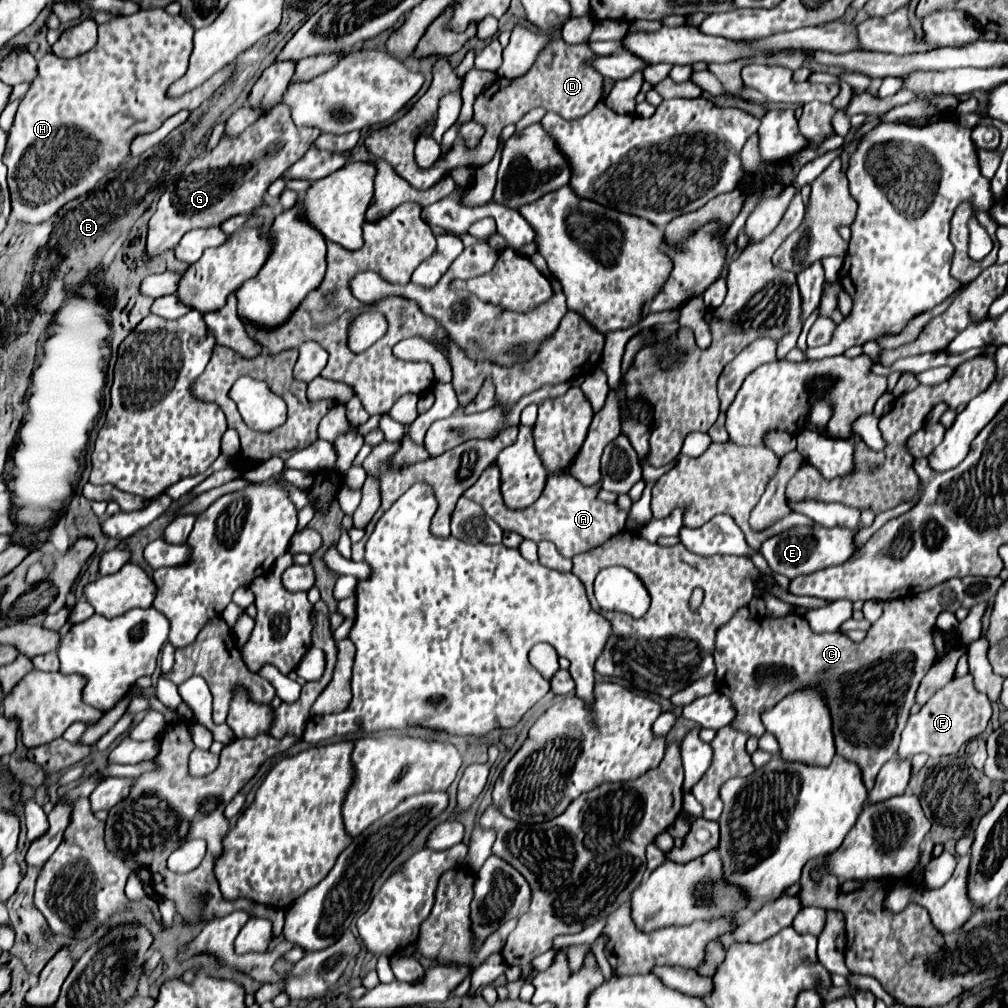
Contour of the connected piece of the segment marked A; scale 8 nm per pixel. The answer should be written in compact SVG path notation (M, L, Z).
M572 387L568 389L566 395L548 399L540 405L538 421L534 425L534 447L542 459L544 469L548 471L548 479L540 499L528 509L512 511L504 505L500 495L500 471L496 463L492 463L492 467L488 467L488 471L484 471L484 475L480 475L480 479L472 487L468 487L464 497L482 505L482 509L502 527L502 531L514 531L534 543L552 541L564 557L574 557L578 553L602 545L612 535L624 529L628 513L620 511L616 503L598 501L597 494L601 489L601 482L595 486L584 487L568 471L572 459L576 459L576 451L580 451L586 439L592 417L594 417L594 409L586 399L586 395L582 393L582 389L578 387Z

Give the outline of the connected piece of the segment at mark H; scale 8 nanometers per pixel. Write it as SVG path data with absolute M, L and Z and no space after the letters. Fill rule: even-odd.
M140 9L134 15L102 23L98 29L98 43L88 53L72 59L48 53L38 61L38 77L20 101L4 153L12 195L12 219L36 225L54 217L66 203L92 191L110 169L116 169L128 157L130 143L136 135L156 131L180 109L196 109L232 75L234 65L228 65L202 87L190 91L188 97L168 99L166 89L186 73L192 53L192 35L194 29L180 15L170 15L164 9Z

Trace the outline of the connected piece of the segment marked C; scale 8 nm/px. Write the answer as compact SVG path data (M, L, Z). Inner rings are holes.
M1000 577L948 579L932 587L930 591L922 591L920 595L886 601L882 617L870 627L866 639L860 643L852 643L842 633L816 635L810 631L808 621L798 613L792 613L784 619L768 619L768 617L750 619L748 607L742 607L724 627L720 627L716 635L716 649L714 649L716 689L720 683L720 693L724 693L736 709L732 725L738 731L748 733L750 737L764 735L766 729L760 719L762 711L776 707L776 703L780 703L780 699L784 699L786 695L798 689L820 691L830 709L836 753L860 767L864 785L870 791L874 787L874 779L882 769L882 765L894 757L900 743L900 733L914 705L914 695L920 685L920 679L926 675L926 671L932 667L936 659L930 629L934 627L938 613L958 611L960 607L974 607L978 603L988 603L990 599L994 599L1000 585L1002 585Z

